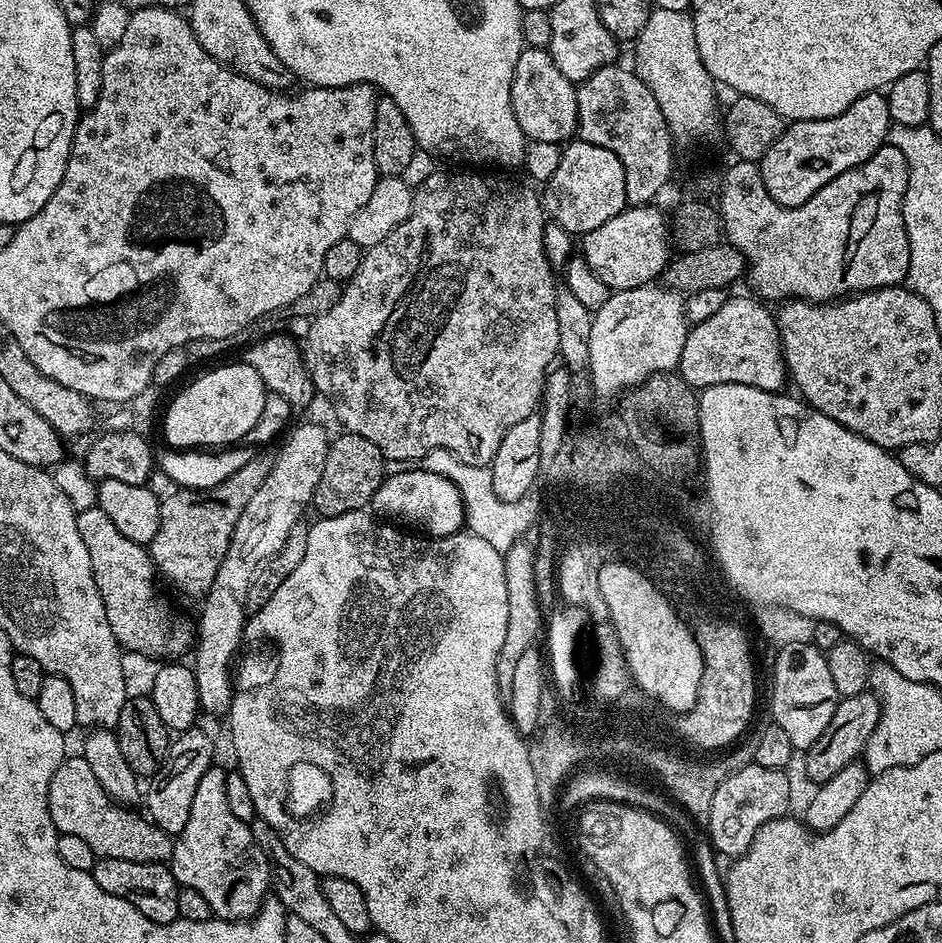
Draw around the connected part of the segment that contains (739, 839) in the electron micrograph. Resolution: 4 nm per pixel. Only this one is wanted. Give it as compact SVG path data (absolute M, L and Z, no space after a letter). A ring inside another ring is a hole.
M753 762L742 765L725 777L714 793L713 805L710 806L706 823L708 839L721 857L741 856L748 851L750 842L754 842L758 830L766 826L766 822L789 815L792 784L788 781L788 774L787 771L772 770Z

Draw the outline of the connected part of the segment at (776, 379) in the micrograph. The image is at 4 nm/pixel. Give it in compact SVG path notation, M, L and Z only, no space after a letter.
M729 295L728 301L706 322L689 327L678 371L691 388L703 390L711 384L741 384L767 392L783 389L786 365L773 309L768 309L771 307L755 295L747 295Z

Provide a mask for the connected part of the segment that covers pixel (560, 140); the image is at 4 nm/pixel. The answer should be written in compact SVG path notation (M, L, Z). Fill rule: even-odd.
M525 47L520 53L518 66L514 66L512 109L514 118L518 118L518 126L528 140L563 145L576 136L576 84L568 80L562 70L558 70L552 61L552 53L543 48Z

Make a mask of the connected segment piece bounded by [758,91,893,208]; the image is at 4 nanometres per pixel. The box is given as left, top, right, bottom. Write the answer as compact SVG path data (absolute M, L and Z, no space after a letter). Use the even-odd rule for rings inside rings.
M883 91L860 96L842 114L821 120L797 120L785 127L784 133L758 161L760 177L774 202L783 208L802 206L826 182L838 178L846 170L866 162L884 147L890 125L888 97Z

